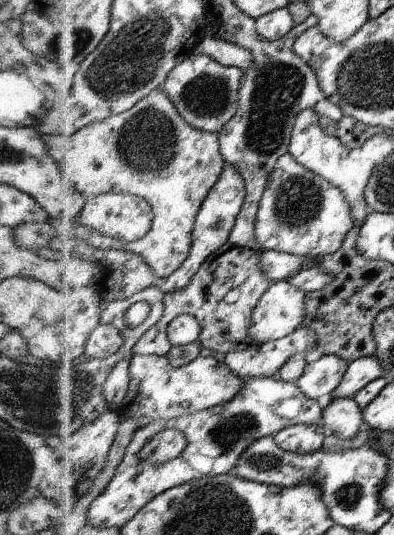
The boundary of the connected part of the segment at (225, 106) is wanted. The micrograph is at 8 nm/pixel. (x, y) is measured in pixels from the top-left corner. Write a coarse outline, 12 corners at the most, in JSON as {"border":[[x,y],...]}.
{"border":[[194,53],[163,88],[193,127],[221,133],[245,72]]}

